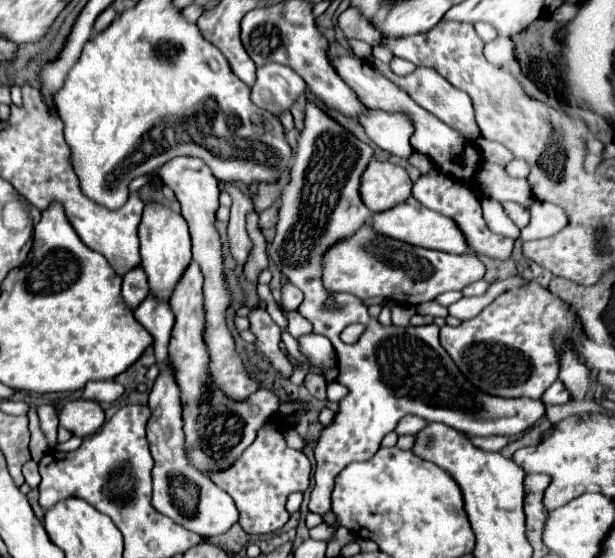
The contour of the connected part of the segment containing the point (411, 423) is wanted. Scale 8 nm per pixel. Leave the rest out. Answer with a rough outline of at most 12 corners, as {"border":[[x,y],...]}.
{"border":[[406,416],[398,422],[394,432],[416,434],[424,428],[426,420]]}

